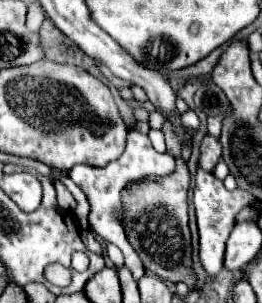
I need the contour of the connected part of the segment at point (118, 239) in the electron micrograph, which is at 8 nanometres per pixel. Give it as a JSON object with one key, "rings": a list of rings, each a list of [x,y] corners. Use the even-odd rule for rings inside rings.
{"rings":[[[129,131],[129,139],[127,139],[127,149],[125,153],[117,159],[107,163],[105,167],[91,167],[91,165],[75,165],[69,169],[69,177],[75,181],[75,185],[79,185],[79,189],[87,195],[89,203],[91,203],[91,215],[89,215],[89,223],[91,229],[103,237],[105,241],[117,245],[123,255],[125,255],[125,265],[127,269],[135,275],[135,279],[139,279],[145,274],[145,267],[139,261],[137,253],[133,251],[133,247],[129,245],[129,241],[125,239],[125,231],[121,227],[121,189],[129,183],[129,181],[141,181],[141,179],[155,179],[155,177],[163,177],[169,175],[175,169],[175,161],[169,153],[157,153],[149,141],[147,135],[143,135],[141,131]]]}

